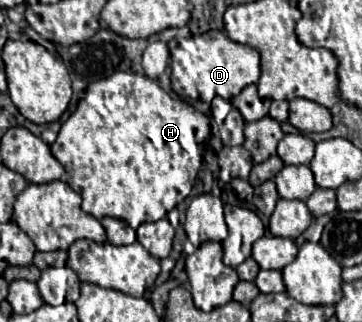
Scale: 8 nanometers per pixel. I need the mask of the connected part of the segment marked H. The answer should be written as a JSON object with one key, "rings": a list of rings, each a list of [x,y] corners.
{"rings":[[[113,73],[107,79],[99,79],[93,81],[91,87],[101,87],[101,111],[95,109],[87,99],[81,99],[77,109],[71,113],[71,117],[61,125],[61,131],[57,135],[57,141],[51,145],[51,153],[55,155],[55,159],[65,167],[65,175],[67,175],[67,183],[71,185],[71,189],[75,189],[81,199],[83,199],[83,211],[93,215],[95,219],[103,219],[103,217],[115,217],[125,221],[127,225],[131,225],[133,229],[137,229],[141,223],[145,221],[159,221],[163,219],[177,203],[181,203],[193,189],[193,185],[203,164],[203,153],[206,150],[208,139],[210,137],[210,121],[203,113],[195,111],[187,102],[178,97],[172,97],[169,93],[163,91],[159,87],[157,81],[139,75],[139,73]]]}

